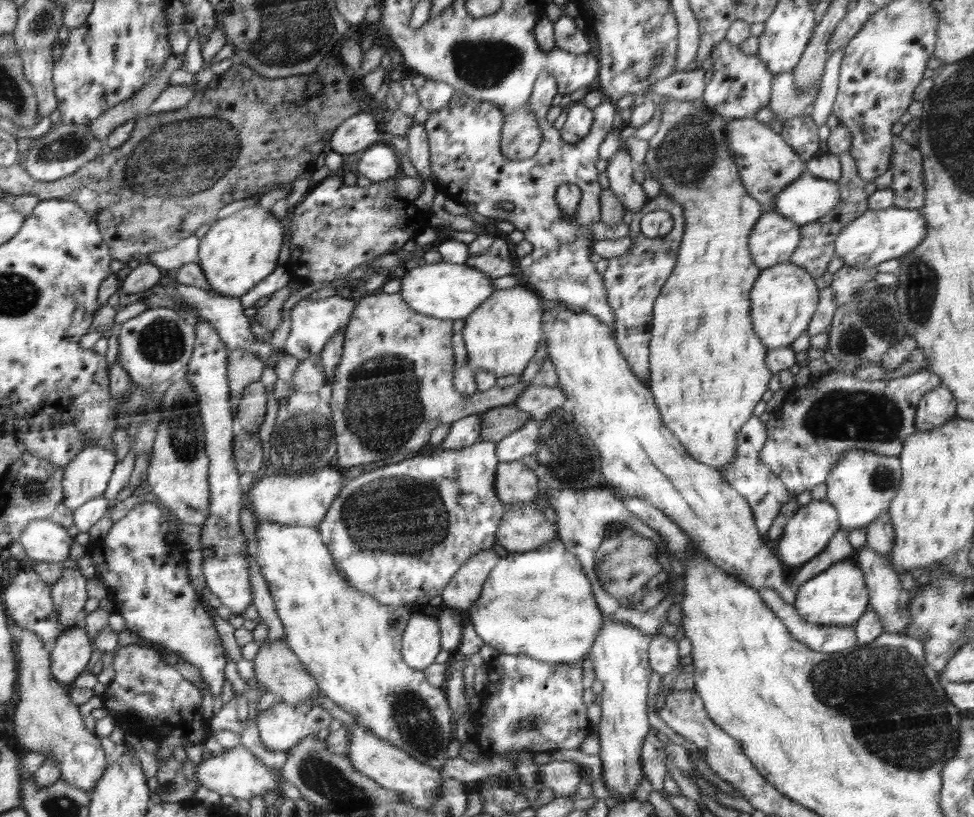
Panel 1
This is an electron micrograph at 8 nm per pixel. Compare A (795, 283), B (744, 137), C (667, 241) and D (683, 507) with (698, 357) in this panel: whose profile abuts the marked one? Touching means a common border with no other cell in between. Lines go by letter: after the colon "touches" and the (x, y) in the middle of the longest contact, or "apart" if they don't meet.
A: touches (749, 313)
B: touches (737, 169)
C: touches (665, 280)
D: touches (675, 436)

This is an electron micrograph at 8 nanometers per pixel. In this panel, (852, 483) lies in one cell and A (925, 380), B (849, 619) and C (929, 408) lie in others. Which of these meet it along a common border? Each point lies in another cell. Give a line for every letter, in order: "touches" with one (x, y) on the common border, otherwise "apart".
A: touches (858, 449)
B: apart
C: apart

